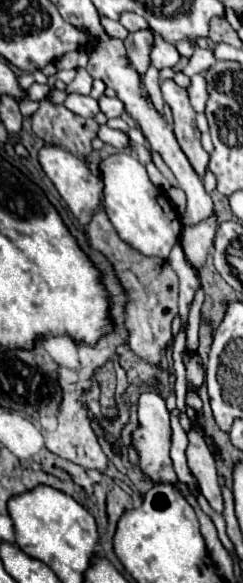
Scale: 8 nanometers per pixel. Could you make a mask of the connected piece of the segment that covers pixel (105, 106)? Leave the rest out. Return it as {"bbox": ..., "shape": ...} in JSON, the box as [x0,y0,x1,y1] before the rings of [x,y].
{"bbox":[98,96,124,118],"shape":[[[100,96],[98,98],[100,110],[106,114],[106,118],[116,118],[124,112],[124,104],[118,98],[108,98],[108,96]]]}

